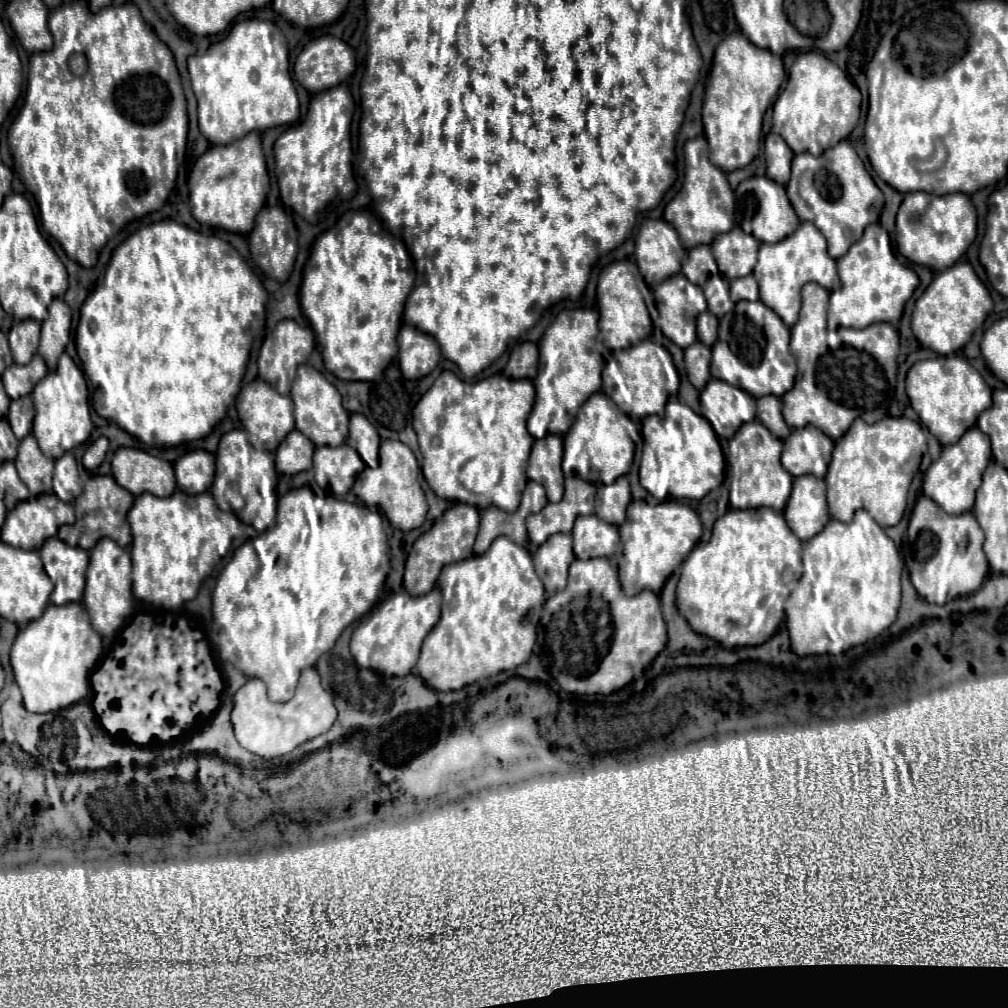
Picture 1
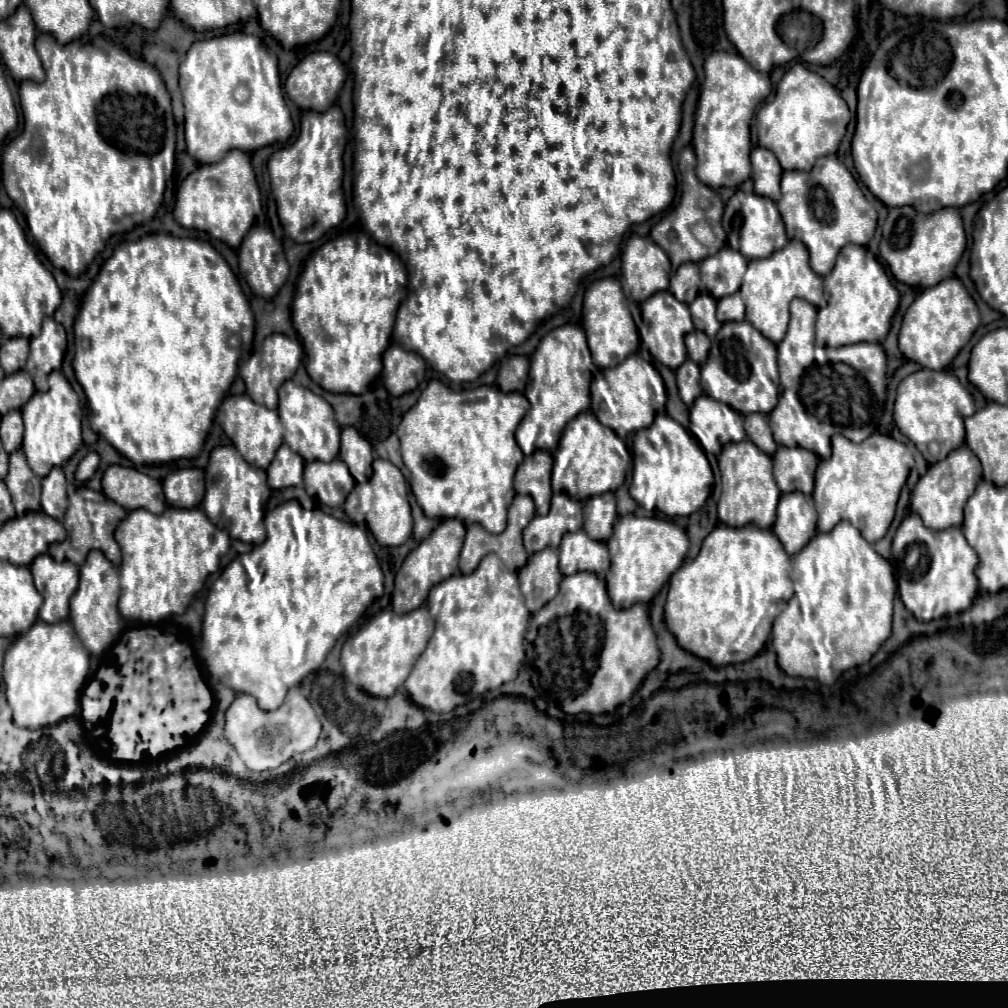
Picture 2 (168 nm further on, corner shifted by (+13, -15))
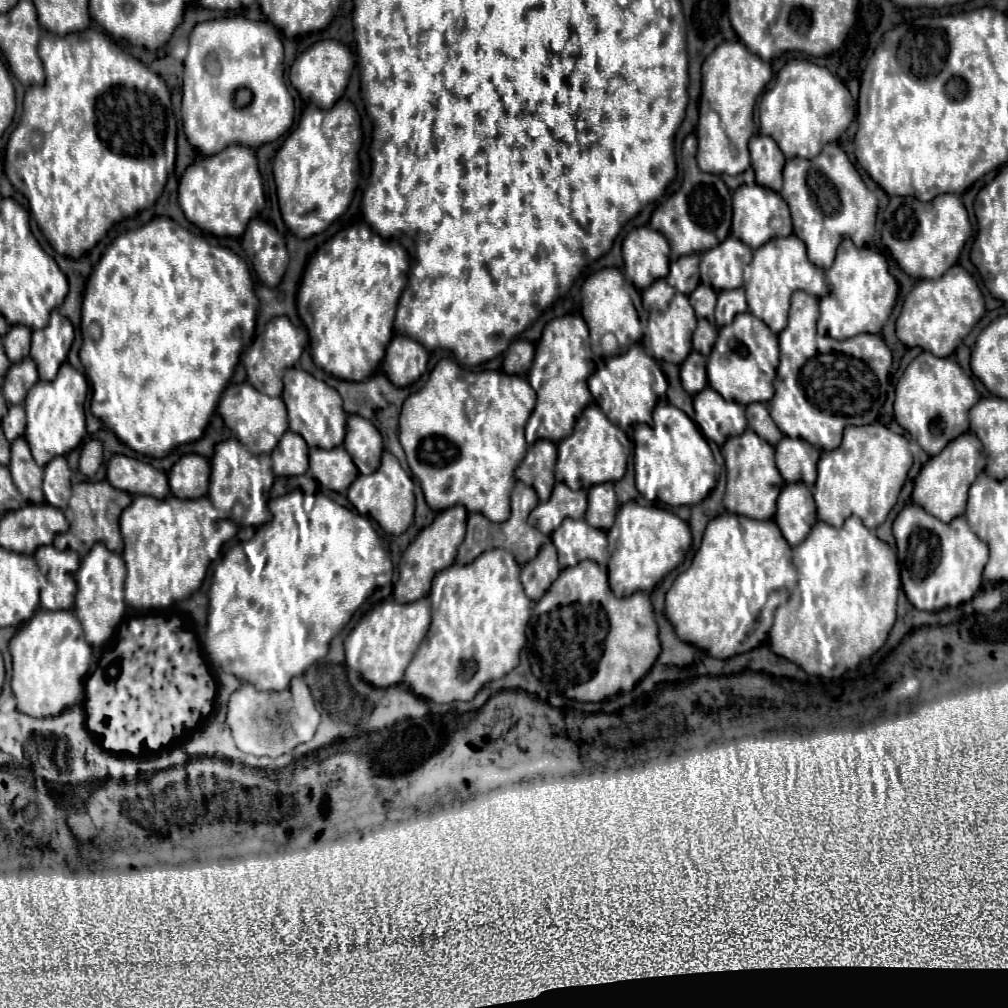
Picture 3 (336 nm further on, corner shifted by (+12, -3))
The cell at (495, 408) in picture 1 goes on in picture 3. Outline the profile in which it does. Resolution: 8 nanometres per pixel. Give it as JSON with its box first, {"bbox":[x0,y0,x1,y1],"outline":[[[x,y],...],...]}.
{"bbox":[399,360,535,522],"outline":[[[441,360],[433,370],[431,370],[431,376],[427,380],[427,384],[411,394],[405,404],[403,404],[403,410],[401,410],[401,418],[399,418],[399,440],[401,440],[401,446],[407,454],[407,462],[409,462],[409,468],[411,468],[411,474],[419,480],[421,488],[423,488],[423,494],[425,494],[425,500],[427,504],[433,508],[433,510],[445,510],[445,508],[451,508],[451,506],[465,506],[467,512],[479,512],[483,514],[485,518],[489,518],[491,522],[505,522],[510,517],[510,495],[513,490],[513,484],[515,484],[515,468],[519,466],[519,462],[523,460],[525,456],[525,450],[527,450],[527,442],[525,442],[525,434],[523,434],[523,428],[527,424],[527,418],[531,416],[533,412],[533,404],[535,404],[535,392],[531,388],[531,384],[521,378],[521,376],[509,376],[502,371],[480,371],[473,372],[471,370],[461,368],[459,364],[451,362],[451,360]]]}

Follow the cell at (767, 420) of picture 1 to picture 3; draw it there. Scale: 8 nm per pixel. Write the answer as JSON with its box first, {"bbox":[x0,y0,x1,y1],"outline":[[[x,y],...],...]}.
{"bbox":[747,402,783,446],"outline":[[[761,402],[749,404],[747,406],[747,422],[749,422],[749,428],[753,432],[757,432],[763,440],[767,440],[771,446],[775,446],[783,438],[781,430],[775,426],[775,422],[769,416],[767,404],[761,404]]]}

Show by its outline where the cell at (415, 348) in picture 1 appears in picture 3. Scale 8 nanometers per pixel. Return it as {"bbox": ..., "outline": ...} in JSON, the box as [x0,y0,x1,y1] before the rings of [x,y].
{"bbox":[383,336,427,386],"outline":[[[395,336],[383,360],[383,370],[395,386],[413,384],[427,368],[427,350],[409,336]]]}

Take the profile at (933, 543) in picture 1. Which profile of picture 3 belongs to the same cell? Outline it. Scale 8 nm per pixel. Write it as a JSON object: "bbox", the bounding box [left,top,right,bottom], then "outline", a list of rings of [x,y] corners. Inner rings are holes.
{"bbox":[893,504,989,612],"outline":[[[907,504],[893,522],[893,536],[897,540],[901,582],[905,594],[913,604],[917,604],[919,610],[935,612],[941,608],[959,606],[961,602],[969,602],[979,590],[981,572],[989,558],[989,550],[983,540],[977,540],[977,534],[969,528],[963,516],[957,516],[949,524],[945,524],[927,514],[921,506]],[[935,552],[939,552],[939,558],[933,556]],[[929,564],[935,564],[935,568],[921,576],[921,566],[929,568]]]}

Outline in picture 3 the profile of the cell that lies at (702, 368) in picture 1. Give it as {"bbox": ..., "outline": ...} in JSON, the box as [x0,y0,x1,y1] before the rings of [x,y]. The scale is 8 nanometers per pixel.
{"bbox":[681,350,707,394],"outline":[[[695,350],[687,356],[687,360],[681,364],[681,384],[689,394],[701,392],[701,388],[707,386],[705,356],[701,356]]]}

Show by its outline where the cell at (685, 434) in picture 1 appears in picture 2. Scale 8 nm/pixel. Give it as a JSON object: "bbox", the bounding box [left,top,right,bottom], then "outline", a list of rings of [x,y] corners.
{"bbox":[630,414,714,516],"outline":[[[666,414],[656,416],[656,420],[652,422],[652,426],[638,430],[634,436],[634,470],[632,470],[632,484],[630,484],[630,496],[644,508],[650,512],[662,512],[666,516],[688,516],[692,512],[696,512],[700,506],[704,506],[706,498],[712,492],[712,484],[714,484],[714,474],[704,450],[700,448],[698,440],[686,430],[682,428],[676,420],[672,420]]]}

